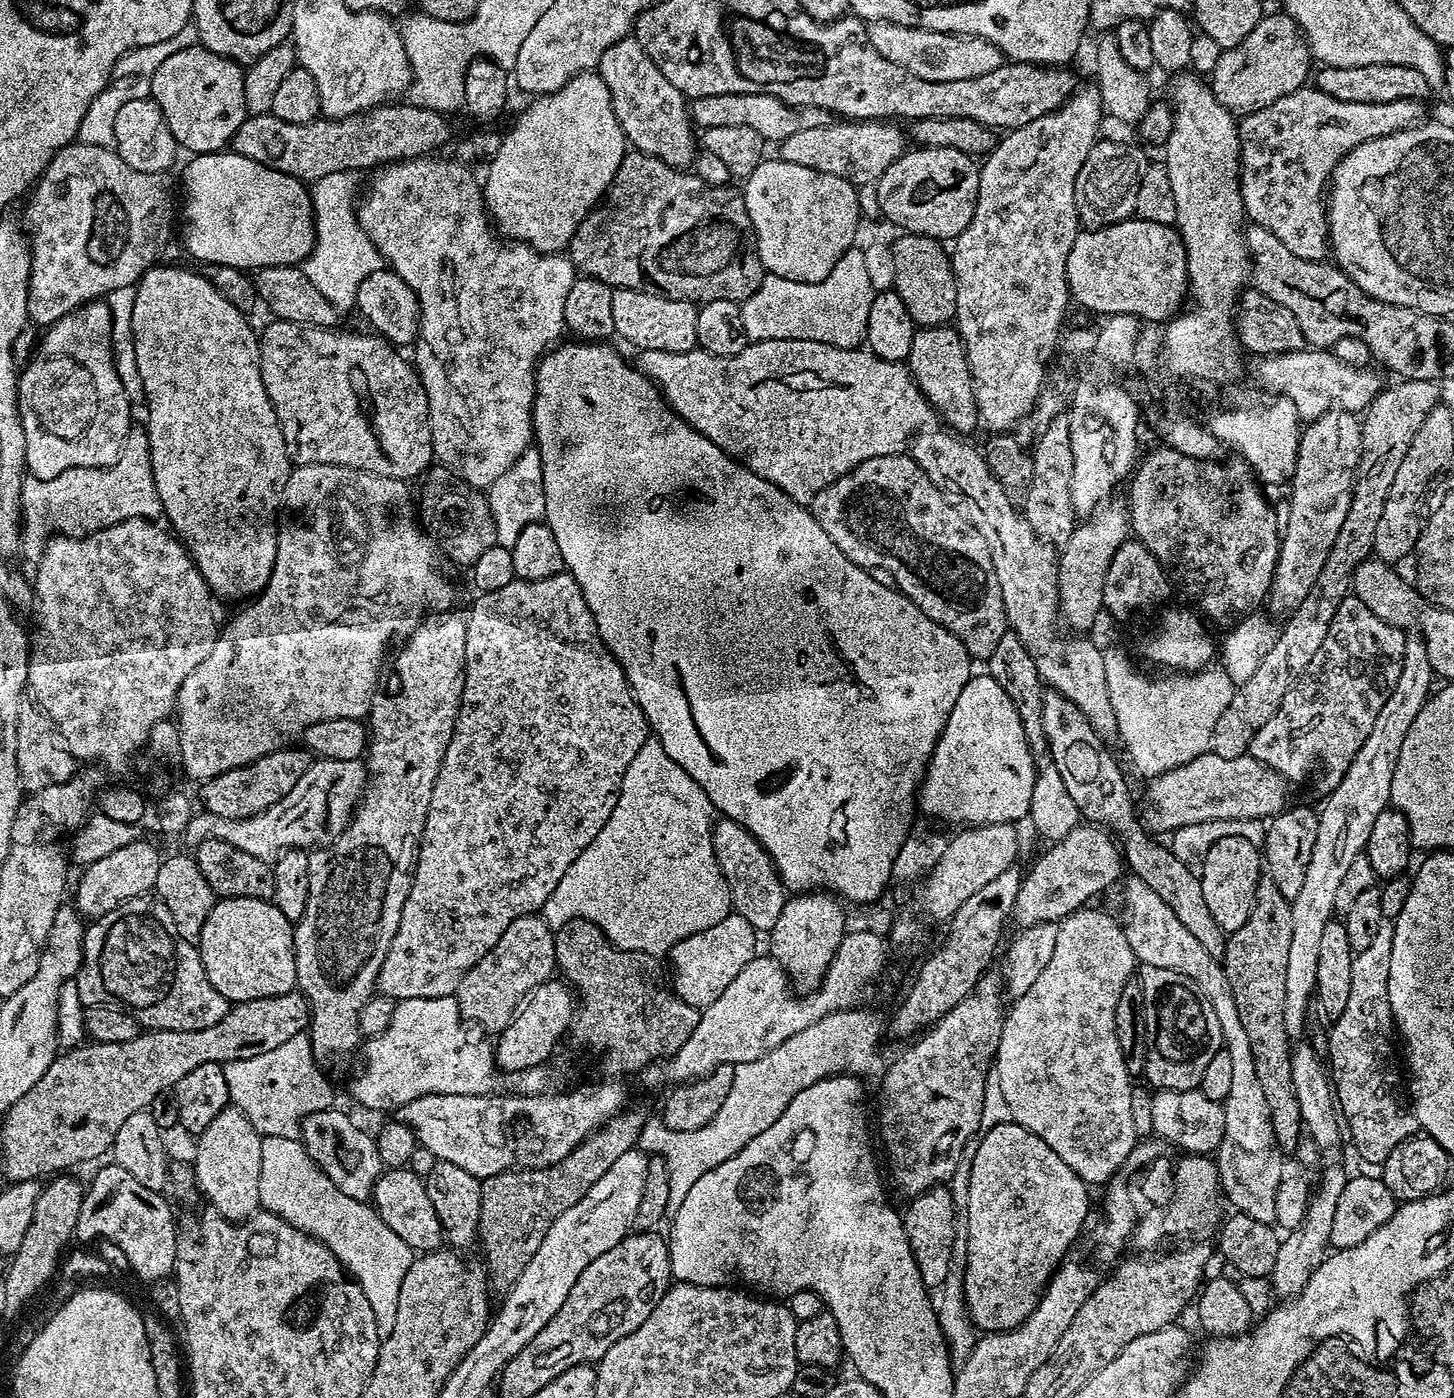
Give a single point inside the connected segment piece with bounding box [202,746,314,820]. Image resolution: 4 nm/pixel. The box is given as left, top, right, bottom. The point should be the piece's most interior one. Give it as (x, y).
(248, 791)

